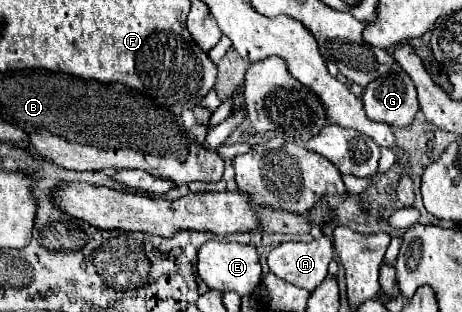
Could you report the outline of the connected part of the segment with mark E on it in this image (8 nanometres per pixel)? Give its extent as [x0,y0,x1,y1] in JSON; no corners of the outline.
[197,240,261,296]

